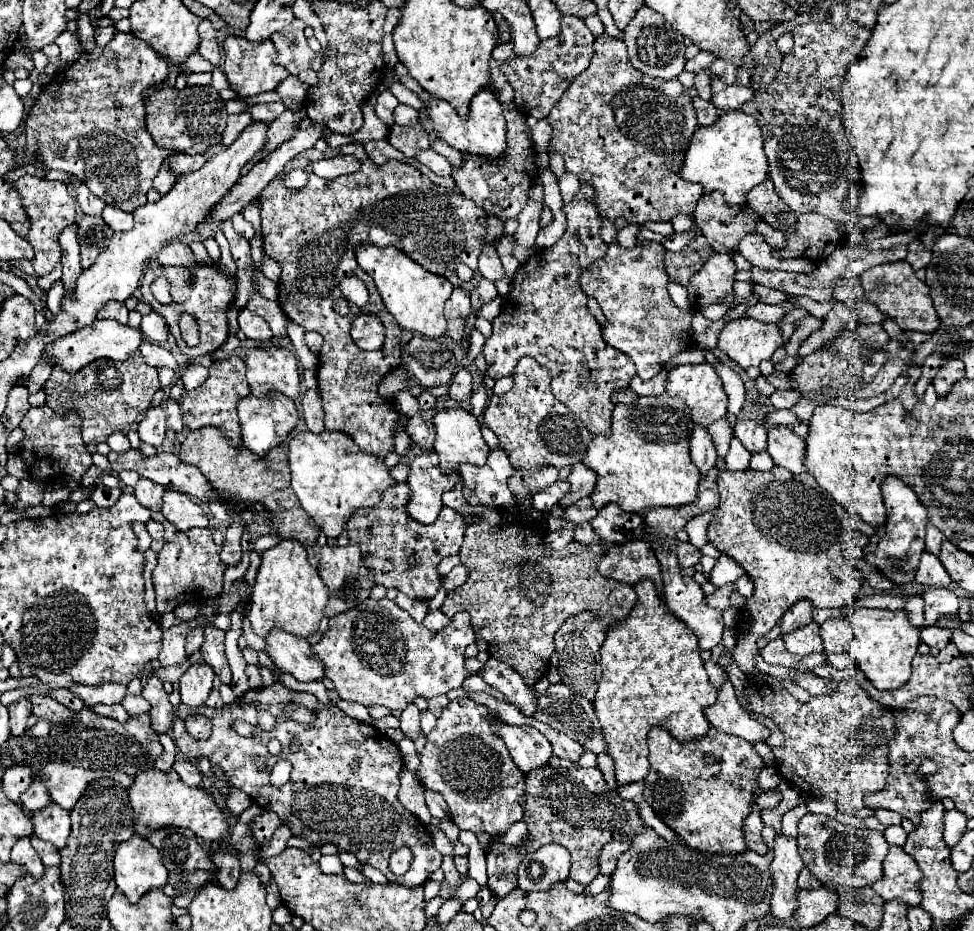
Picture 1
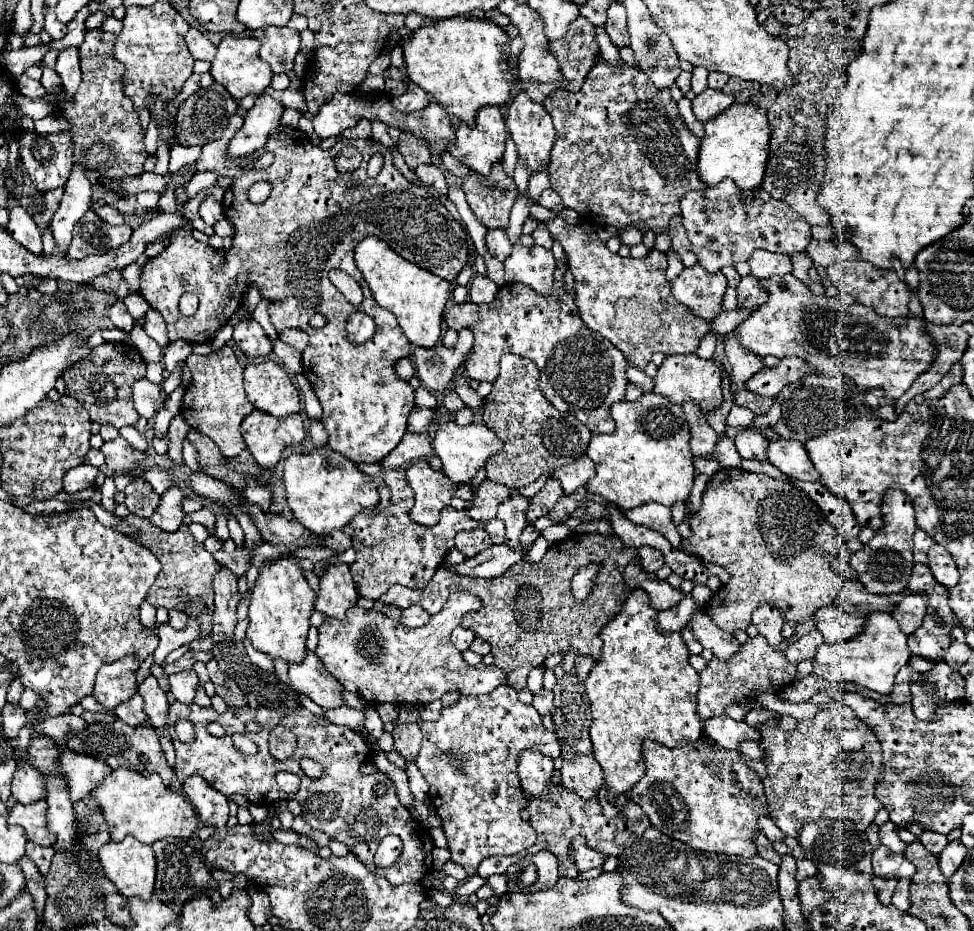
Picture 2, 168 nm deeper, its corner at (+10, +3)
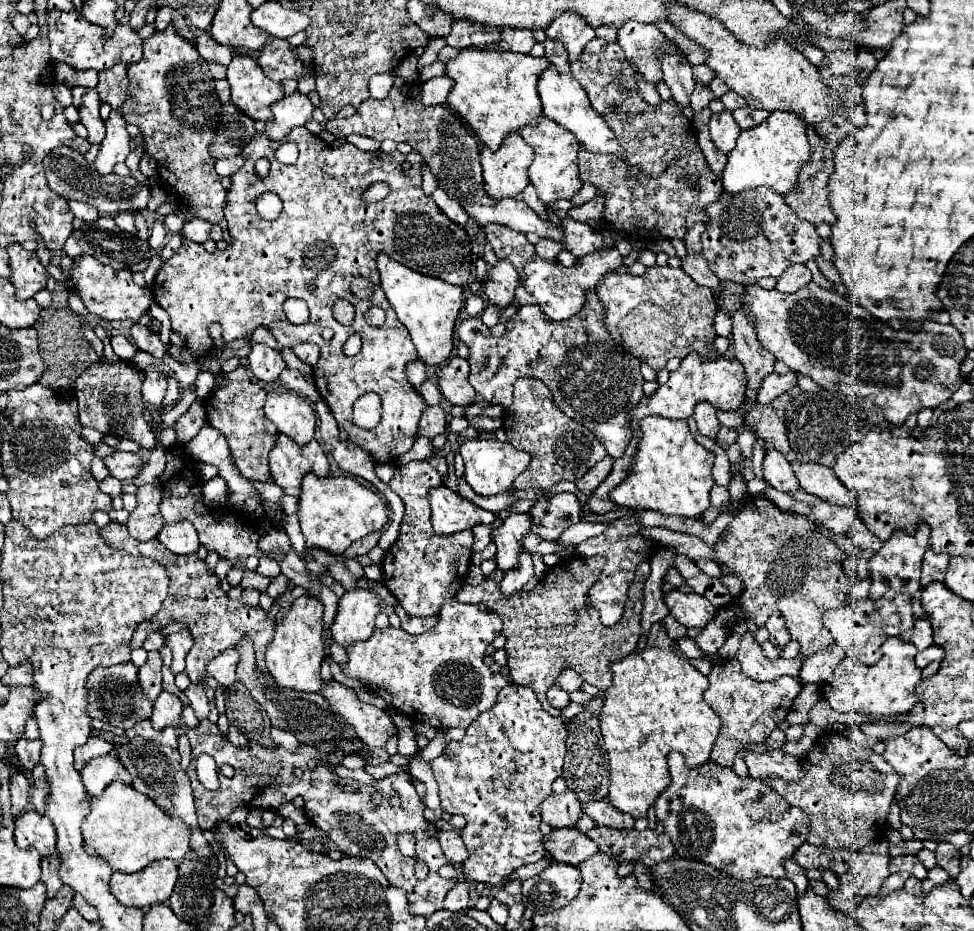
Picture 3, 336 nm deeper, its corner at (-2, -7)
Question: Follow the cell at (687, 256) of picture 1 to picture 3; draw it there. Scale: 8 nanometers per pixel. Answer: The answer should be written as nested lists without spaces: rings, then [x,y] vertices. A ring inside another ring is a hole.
[[[696,223],[690,231],[688,231],[688,235],[686,235],[686,239],[684,239],[684,243],[686,243],[686,251],[688,251],[688,255],[698,255],[702,249],[700,249],[700,233],[704,231],[704,223]]]

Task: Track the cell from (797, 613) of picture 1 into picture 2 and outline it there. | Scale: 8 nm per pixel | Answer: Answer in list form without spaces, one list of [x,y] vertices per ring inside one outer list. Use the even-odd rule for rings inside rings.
[[[758,607],[754,613],[752,613],[752,623],[756,625],[758,633],[764,635],[768,639],[768,643],[774,647],[778,643],[782,643],[782,625],[784,625],[784,615],[782,611],[774,609],[774,607]]]

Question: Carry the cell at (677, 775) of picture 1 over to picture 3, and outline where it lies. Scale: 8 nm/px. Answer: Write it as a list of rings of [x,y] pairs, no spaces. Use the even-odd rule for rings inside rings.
[[[670,753],[668,767],[672,783],[656,797],[654,811],[656,819],[664,825],[680,857],[708,863],[738,879],[754,879],[760,875],[780,879],[786,875],[782,861],[792,857],[792,853],[806,841],[808,833],[808,817],[804,817],[802,809],[792,807],[782,795],[778,795],[762,781],[752,779],[750,775],[740,777],[734,773],[732,767],[722,767],[714,761],[690,769],[686,767],[680,753]]]

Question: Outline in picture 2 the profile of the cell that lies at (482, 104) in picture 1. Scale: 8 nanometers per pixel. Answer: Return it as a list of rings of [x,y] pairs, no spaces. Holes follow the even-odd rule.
[[[484,107],[478,113],[476,127],[460,123],[456,143],[448,143],[448,153],[468,169],[488,177],[492,165],[502,161],[506,149],[506,127],[498,107]]]

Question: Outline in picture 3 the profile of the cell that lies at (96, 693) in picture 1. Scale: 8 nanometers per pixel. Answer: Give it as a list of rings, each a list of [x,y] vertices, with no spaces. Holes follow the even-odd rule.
[[[150,651],[146,663],[142,667],[138,667],[138,685],[142,687],[142,691],[150,703],[154,703],[158,693],[162,691],[160,667],[162,667],[162,659],[160,659],[158,651]]]

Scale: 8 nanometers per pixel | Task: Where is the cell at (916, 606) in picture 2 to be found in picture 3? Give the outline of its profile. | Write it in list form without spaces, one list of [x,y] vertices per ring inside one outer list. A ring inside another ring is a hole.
[[[916,619],[914,627],[904,631],[902,639],[912,641],[920,651],[930,647],[932,645],[932,625],[930,625],[930,621],[928,619]]]

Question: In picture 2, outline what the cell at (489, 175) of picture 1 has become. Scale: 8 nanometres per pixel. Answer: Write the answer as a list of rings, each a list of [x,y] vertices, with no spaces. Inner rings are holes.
[[[498,163],[494,171],[496,177],[482,177],[478,173],[472,173],[462,181],[462,187],[472,213],[486,229],[506,229],[518,191],[512,177],[502,171],[502,163]],[[492,179],[498,179],[498,185],[490,187],[488,183]]]

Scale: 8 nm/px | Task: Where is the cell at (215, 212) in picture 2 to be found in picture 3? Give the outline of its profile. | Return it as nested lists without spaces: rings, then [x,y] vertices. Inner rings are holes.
[[[174,25],[144,39],[142,49],[142,59],[130,63],[126,71],[130,85],[122,105],[124,121],[142,131],[146,151],[158,161],[162,181],[176,191],[178,199],[182,199],[196,217],[226,229],[224,207],[228,191],[222,187],[222,177],[214,171],[214,159],[208,153],[222,101],[214,91],[208,63],[198,55],[192,41],[176,33]]]

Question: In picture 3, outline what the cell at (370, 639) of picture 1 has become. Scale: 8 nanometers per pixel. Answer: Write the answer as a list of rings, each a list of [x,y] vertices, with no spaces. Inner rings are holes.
[[[452,599],[442,605],[438,625],[428,633],[408,635],[394,627],[374,629],[370,639],[346,647],[348,661],[340,669],[416,723],[428,721],[440,729],[466,729],[478,713],[496,705],[500,689],[508,685],[502,673],[492,673],[484,663],[484,651],[500,629],[498,613]]]

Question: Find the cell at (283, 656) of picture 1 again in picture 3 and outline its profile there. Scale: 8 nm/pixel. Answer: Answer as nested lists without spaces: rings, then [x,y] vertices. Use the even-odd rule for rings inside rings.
[[[324,681],[318,691],[338,713],[348,721],[348,725],[356,731],[360,741],[368,747],[384,747],[390,735],[396,735],[396,727],[390,715],[374,705],[362,703],[356,693],[340,681]]]

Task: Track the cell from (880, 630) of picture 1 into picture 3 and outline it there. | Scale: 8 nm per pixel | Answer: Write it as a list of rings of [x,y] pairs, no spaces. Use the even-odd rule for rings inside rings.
[[[888,637],[884,643],[884,655],[876,665],[860,665],[856,659],[842,659],[832,675],[830,683],[822,685],[822,697],[832,705],[836,711],[858,711],[858,713],[870,713],[874,717],[880,715],[896,715],[910,711],[918,697],[914,693],[914,687],[920,683],[920,669],[914,663],[914,655],[918,649],[900,637]]]

